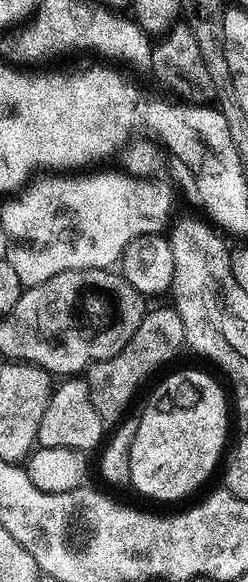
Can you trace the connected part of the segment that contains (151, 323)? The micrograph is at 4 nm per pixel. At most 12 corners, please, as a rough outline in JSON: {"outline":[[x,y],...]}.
{"outline":[[175,308],[152,309],[106,361],[88,366],[112,427],[155,369],[185,352]]}

